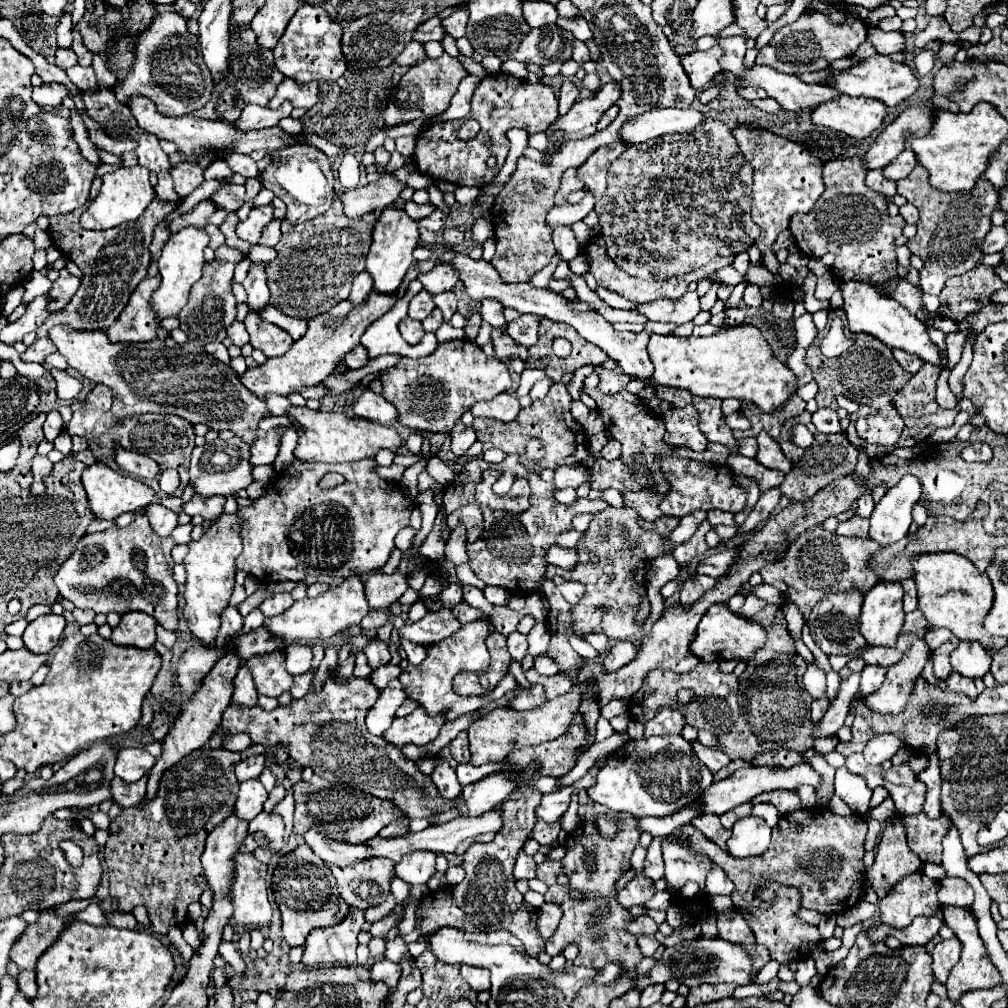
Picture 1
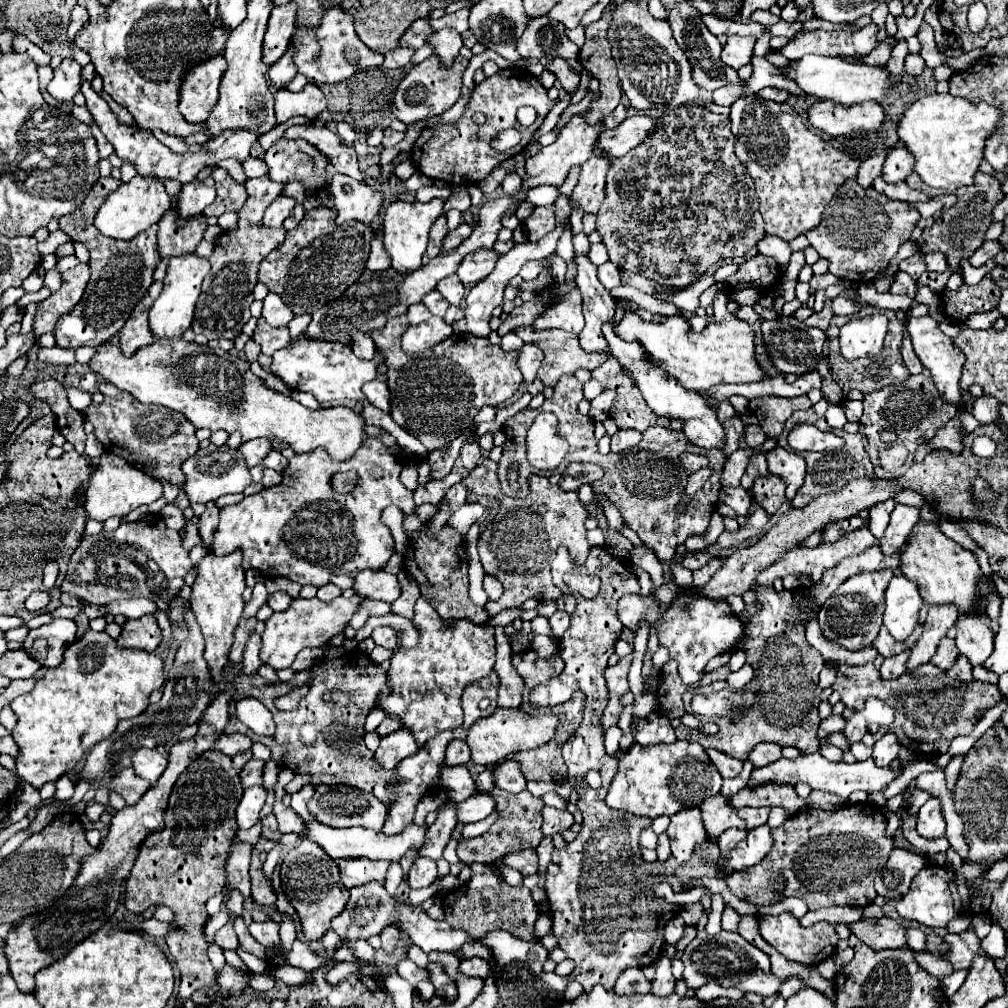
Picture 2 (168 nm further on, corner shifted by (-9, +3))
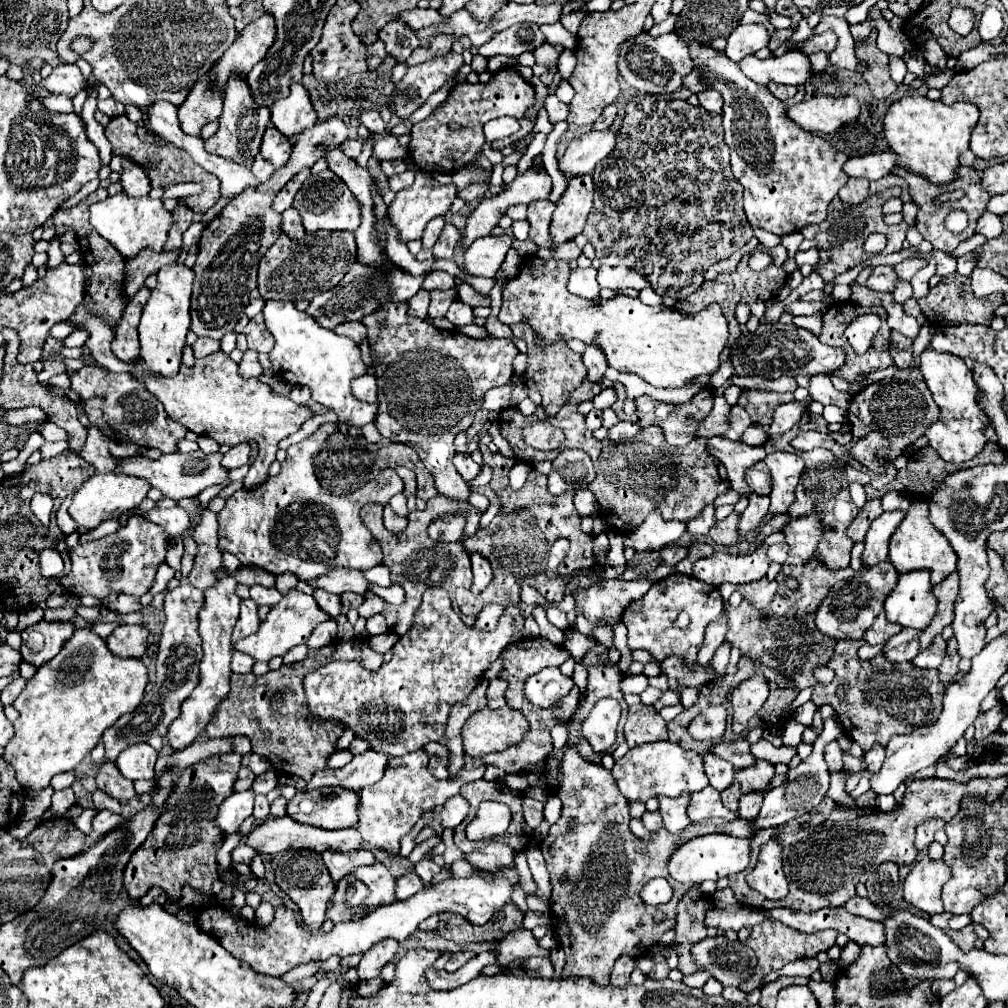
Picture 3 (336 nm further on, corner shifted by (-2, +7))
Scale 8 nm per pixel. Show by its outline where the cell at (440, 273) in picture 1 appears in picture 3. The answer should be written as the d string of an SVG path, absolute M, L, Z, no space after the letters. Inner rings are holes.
M507 234L477 238L467 248L463 266L473 276L495 276L509 248L511 248L511 238Z

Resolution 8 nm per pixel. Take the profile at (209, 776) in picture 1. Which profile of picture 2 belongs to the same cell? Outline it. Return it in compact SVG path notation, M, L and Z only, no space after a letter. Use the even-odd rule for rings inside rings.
M208 750L202 756L198 756L176 780L174 790L170 794L170 804L166 808L166 826L162 832L154 832L150 834L140 848L140 854L134 862L134 868L130 872L128 878L128 886L126 886L126 908L134 914L142 914L146 908L154 906L154 904L164 904L168 906L174 916L176 916L176 932L166 936L166 944L168 950L172 954L172 958L176 960L178 972L180 972L180 986L178 986L178 1006L182 1006L190 994L194 990L206 988L214 984L214 966L208 958L208 944L204 940L204 924L208 920L208 912L206 912L206 900L212 898L214 894L222 892L224 888L224 864L228 860L228 848L238 832L236 826L236 804L240 802L240 796L244 792L244 788L240 786L240 770L242 766L252 758L252 752L242 752L236 756L226 756L222 752L216 750Z

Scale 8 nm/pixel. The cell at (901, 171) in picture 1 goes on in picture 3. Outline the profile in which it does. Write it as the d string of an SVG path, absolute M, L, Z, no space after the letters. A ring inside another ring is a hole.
M885 150L859 158L849 158L849 162L845 164L845 172L857 178L881 180L883 176L891 174L895 164L897 164L897 154L893 154L893 150Z

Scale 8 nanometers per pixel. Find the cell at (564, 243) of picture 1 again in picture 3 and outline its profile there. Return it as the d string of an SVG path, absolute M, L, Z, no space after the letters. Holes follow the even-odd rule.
M587 344L583 352L583 362L587 366L587 380L599 382L599 378L605 374L605 368L607 368L605 352L595 344Z

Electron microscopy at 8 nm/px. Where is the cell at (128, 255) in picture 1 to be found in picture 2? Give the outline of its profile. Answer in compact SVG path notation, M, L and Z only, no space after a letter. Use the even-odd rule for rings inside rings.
M98 178L92 190L88 192L82 208L78 208L74 214L66 214L60 218L60 230L72 236L74 242L82 242L90 252L90 272L92 278L86 286L86 292L82 300L74 306L72 312L60 316L54 336L56 344L60 348L80 348L80 346L100 346L120 332L120 328L126 324L128 316L136 308L136 304L142 300L142 296L148 292L150 284L154 282L152 274L156 264L160 262L160 256L156 252L156 224L144 232L140 232L130 242L120 242L114 238L102 236L94 226L94 216L100 210L102 202L110 192L114 192L120 186L120 180L114 178Z

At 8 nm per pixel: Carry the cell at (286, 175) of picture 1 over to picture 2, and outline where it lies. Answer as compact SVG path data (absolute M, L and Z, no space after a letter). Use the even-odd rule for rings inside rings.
M280 138L264 154L264 162L268 164L270 180L282 184L300 180L308 186L310 196L314 196L316 188L326 180L328 160L306 140Z

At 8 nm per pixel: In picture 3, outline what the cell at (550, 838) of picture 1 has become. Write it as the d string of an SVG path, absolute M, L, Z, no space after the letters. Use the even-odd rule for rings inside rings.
M525 796L525 800L523 800L523 816L525 816L525 822L531 828L537 828L545 820L545 816L543 816L543 802L537 802L537 800Z

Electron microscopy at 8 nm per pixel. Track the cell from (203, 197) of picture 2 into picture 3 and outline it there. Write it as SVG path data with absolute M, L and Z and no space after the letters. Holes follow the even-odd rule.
M179 202L177 208L173 210L173 226L169 230L169 240L163 246L165 250L181 250L181 236L191 226L191 218L193 210L189 210L189 206Z

